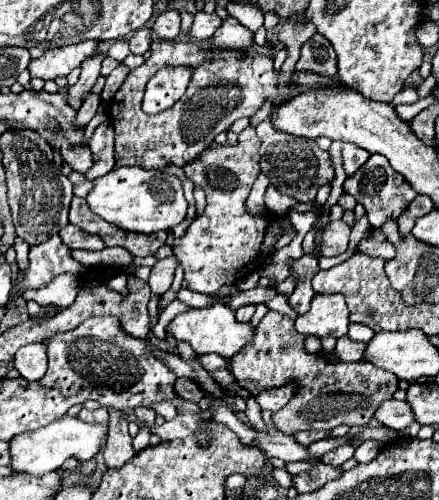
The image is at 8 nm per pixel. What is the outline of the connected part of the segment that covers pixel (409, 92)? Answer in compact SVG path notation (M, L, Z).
M405 87L403 91L399 91L399 95L395 95L393 105L399 105L399 103L415 103L415 101L417 101L415 87Z

